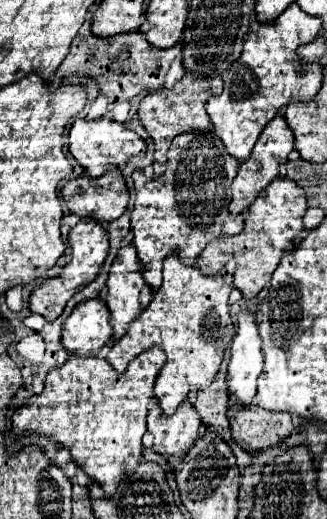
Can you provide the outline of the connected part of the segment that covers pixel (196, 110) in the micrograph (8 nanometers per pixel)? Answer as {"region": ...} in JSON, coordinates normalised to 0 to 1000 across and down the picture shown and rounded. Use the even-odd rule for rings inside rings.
{"region":[[[566,141],[529,164],[529,171],[492,168],[492,171],[437,187],[419,218],[425,218],[437,245],[450,249],[456,264],[474,276],[474,314],[468,314],[474,337],[498,333],[505,295],[511,295],[535,260],[560,256],[560,252],[639,252],[645,249],[645,233],[627,214],[627,195],[633,195],[633,187],[645,187],[651,179],[670,179],[676,171],[682,171],[676,145],[670,148],[596,148],[590,141]]]}

